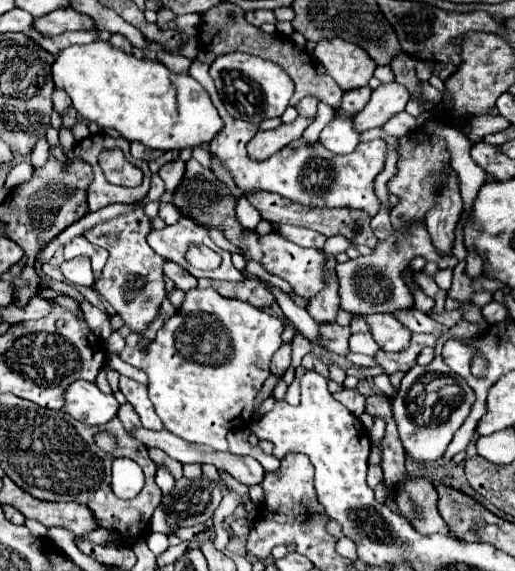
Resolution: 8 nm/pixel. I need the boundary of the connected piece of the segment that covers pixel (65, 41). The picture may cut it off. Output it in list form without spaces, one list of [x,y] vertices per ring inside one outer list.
[[[29,29],[27,31],[29,37],[33,37],[33,41],[37,41],[45,51],[49,51],[51,55],[57,55],[59,51],[63,51],[65,47],[69,45],[75,45],[75,43],[93,43],[97,41],[99,37],[99,29],[89,29],[89,31],[67,31],[67,33],[61,33],[57,37],[41,37],[37,31]]]

